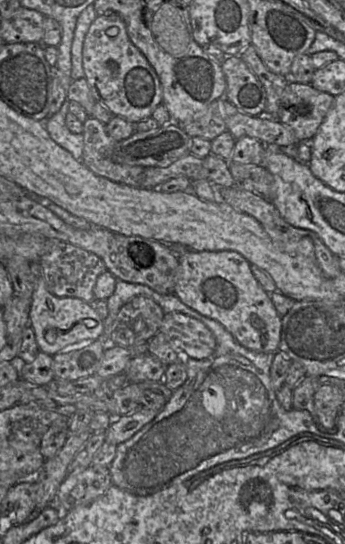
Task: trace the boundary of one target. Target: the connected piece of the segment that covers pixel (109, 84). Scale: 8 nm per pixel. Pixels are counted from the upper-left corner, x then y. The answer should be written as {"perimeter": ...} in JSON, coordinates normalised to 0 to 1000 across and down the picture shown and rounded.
{"perimeter":[[[348,29],[278,31],[243,70],[238,107],[243,145],[272,180],[328,211],[391,228],[438,215],[449,199],[470,191],[464,147],[423,105],[377,75]]]}

